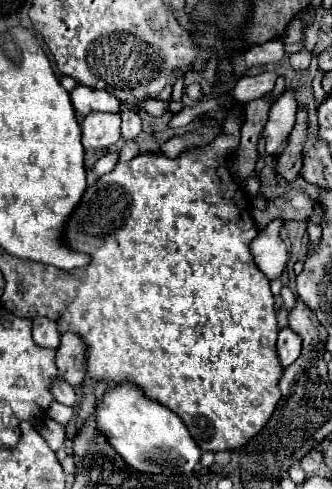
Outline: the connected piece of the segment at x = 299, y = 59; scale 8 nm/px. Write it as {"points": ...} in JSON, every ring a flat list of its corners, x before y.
{"points":[[302,50,290,55,289,60,290,64,296,71,305,70,309,67,311,63,312,53,307,50]]}

